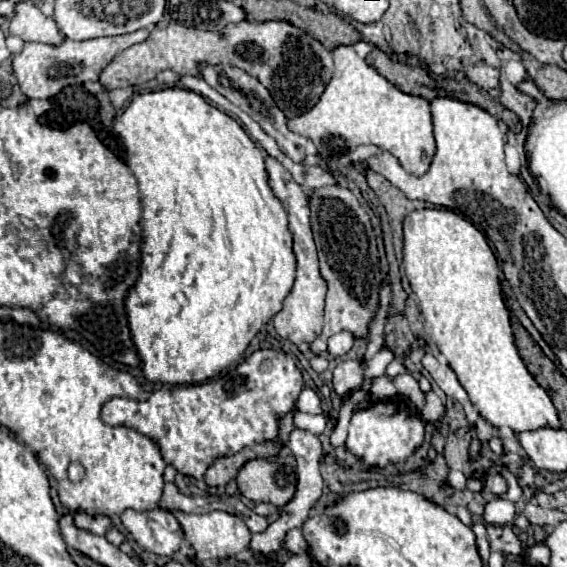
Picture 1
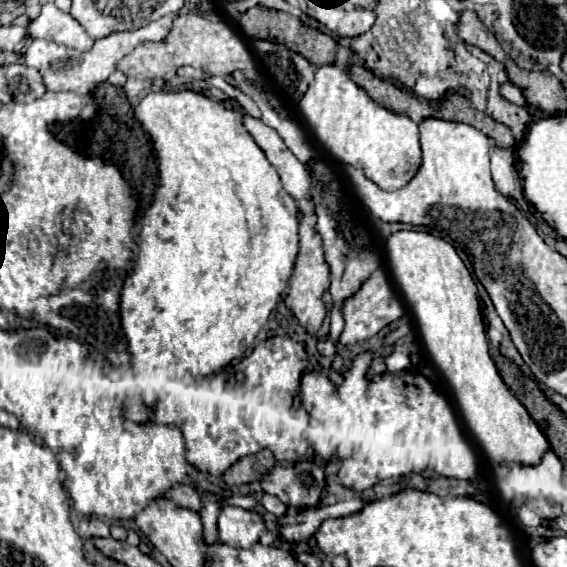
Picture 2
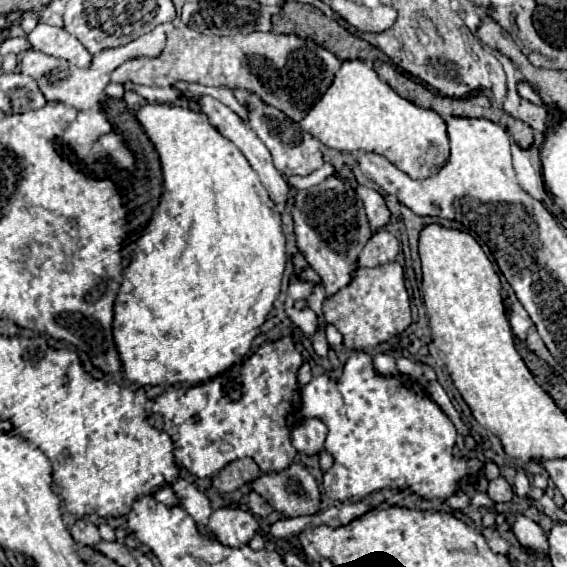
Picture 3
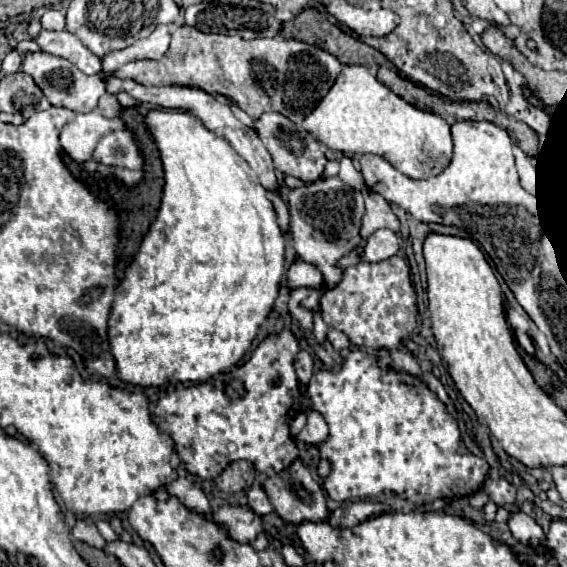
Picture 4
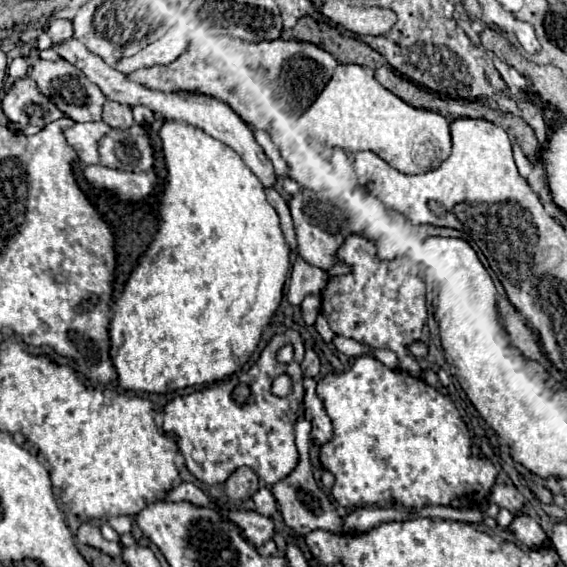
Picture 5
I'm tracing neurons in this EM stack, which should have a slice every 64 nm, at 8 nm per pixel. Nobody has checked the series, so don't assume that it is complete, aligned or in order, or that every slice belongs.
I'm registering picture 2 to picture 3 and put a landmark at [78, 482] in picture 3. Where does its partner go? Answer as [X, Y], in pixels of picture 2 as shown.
[87, 481]

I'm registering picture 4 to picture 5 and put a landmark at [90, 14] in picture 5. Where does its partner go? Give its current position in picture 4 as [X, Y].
[85, 9]

